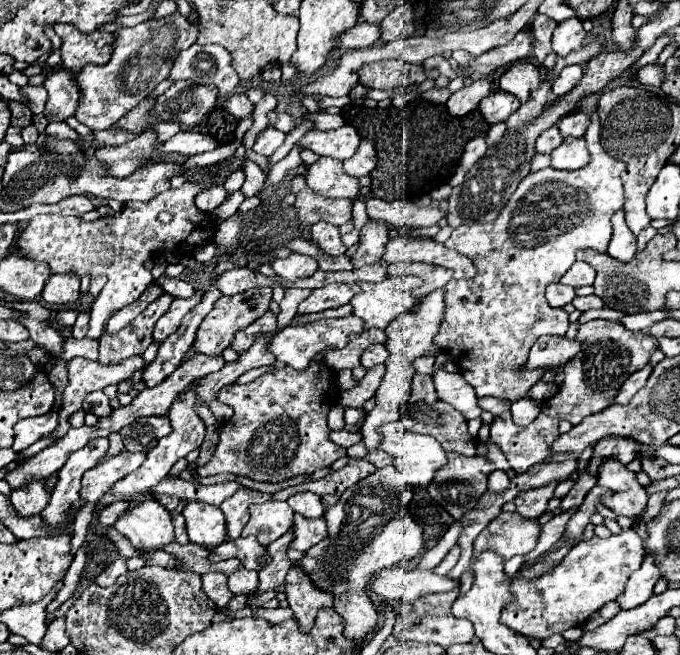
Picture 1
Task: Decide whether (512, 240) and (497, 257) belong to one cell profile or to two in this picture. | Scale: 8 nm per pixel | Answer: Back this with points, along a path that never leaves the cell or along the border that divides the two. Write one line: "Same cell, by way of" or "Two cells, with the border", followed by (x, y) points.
Same cell, by way of (505, 251)

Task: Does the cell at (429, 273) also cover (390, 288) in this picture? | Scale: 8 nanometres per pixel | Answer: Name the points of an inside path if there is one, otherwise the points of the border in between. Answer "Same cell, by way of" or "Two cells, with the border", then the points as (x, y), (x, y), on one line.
Two cells, with the border (388, 276), (415, 276), (419, 279), (422, 279), (421, 288), (415, 291), (416, 296), (418, 296), (418, 300)

